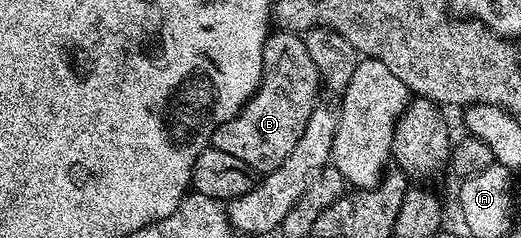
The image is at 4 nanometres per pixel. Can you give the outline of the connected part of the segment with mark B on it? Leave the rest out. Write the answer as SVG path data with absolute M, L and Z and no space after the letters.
M271 30L264 45L262 83L233 119L214 128L213 146L234 154L249 165L270 165L288 157L319 102L318 91L318 67L312 57L308 57L305 38L293 31Z

